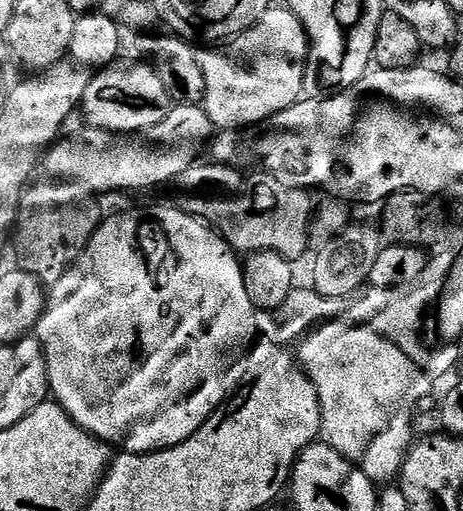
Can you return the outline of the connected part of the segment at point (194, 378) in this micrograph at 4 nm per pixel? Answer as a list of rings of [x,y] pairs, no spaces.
[[[177,205],[152,206],[149,210],[128,210],[125,214],[112,214],[109,218],[107,215],[101,221],[94,236],[80,254],[80,259],[65,272],[62,280],[58,280],[51,287],[44,315],[40,317],[34,334],[39,338],[40,347],[44,349],[46,356],[51,397],[68,413],[70,420],[74,420],[74,424],[125,454],[156,454],[160,450],[169,450],[190,440],[190,436],[194,436],[194,432],[198,432],[198,428],[206,424],[209,416],[216,413],[240,389],[254,350],[252,341],[257,341],[258,338],[257,313],[250,304],[250,295],[246,293],[244,262],[229,242],[208,223],[190,216]]]

